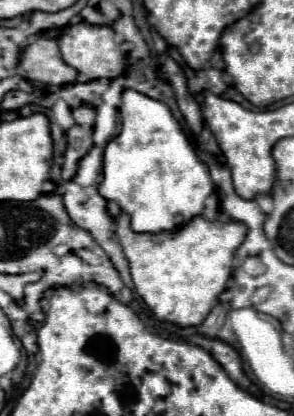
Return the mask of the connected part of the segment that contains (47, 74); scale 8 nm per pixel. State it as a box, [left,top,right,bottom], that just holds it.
[19,39,77,85]

